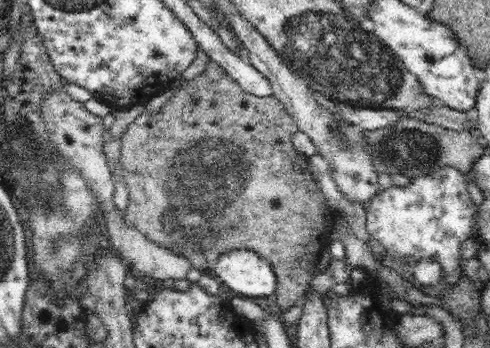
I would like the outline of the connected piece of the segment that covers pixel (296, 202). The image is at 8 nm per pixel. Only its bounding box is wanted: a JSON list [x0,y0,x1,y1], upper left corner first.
[120,61,328,314]

